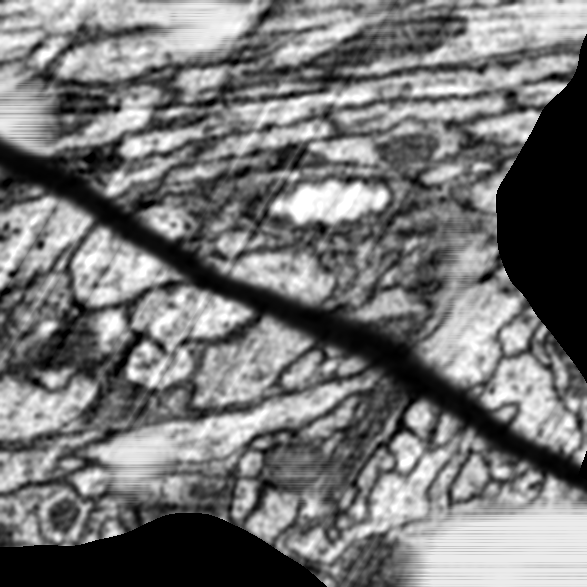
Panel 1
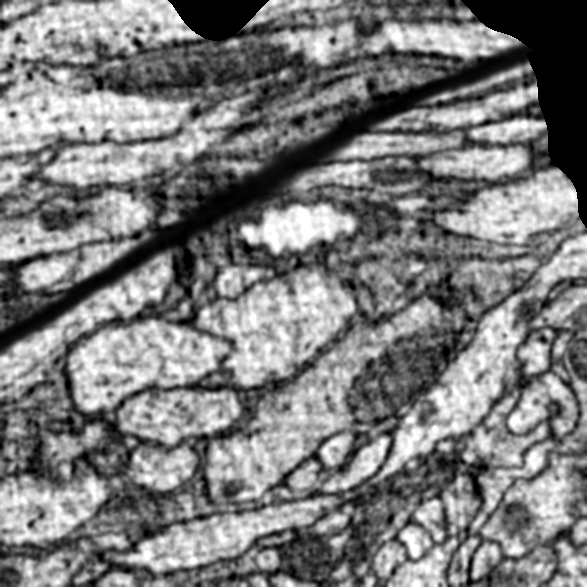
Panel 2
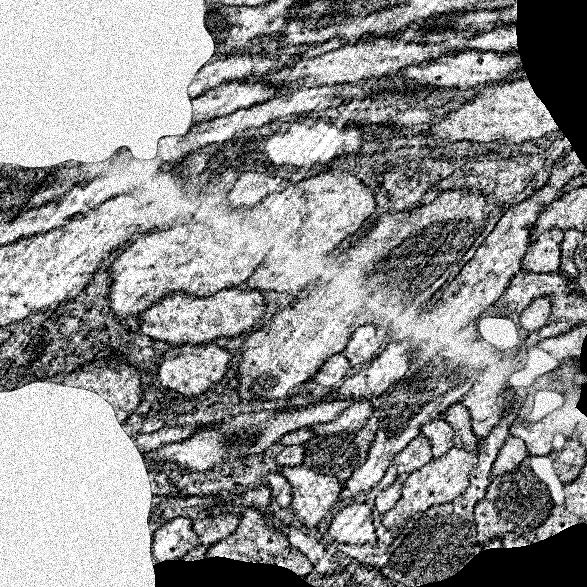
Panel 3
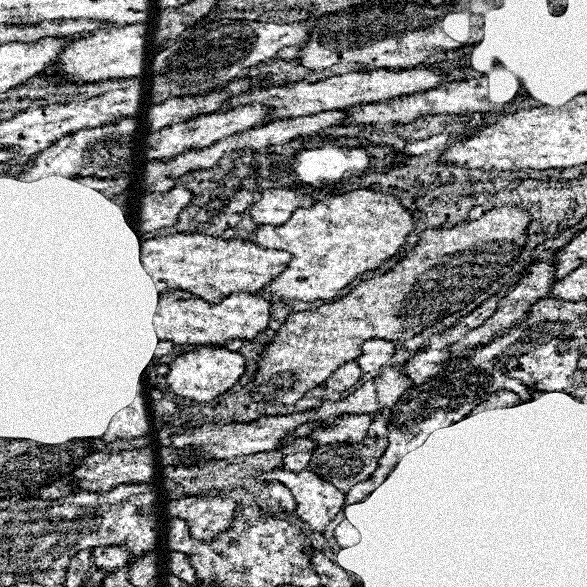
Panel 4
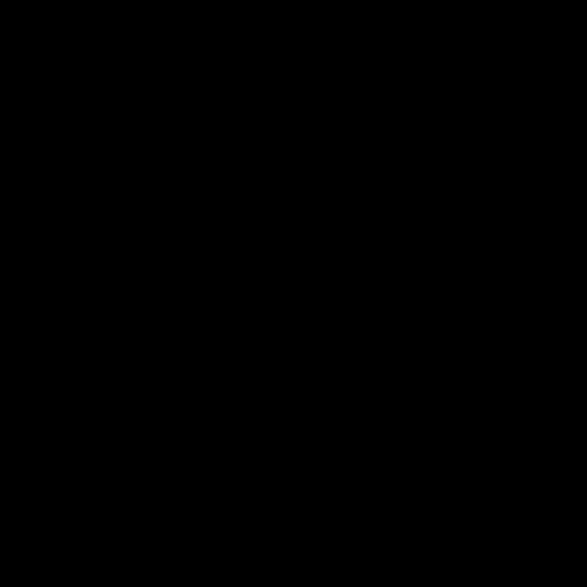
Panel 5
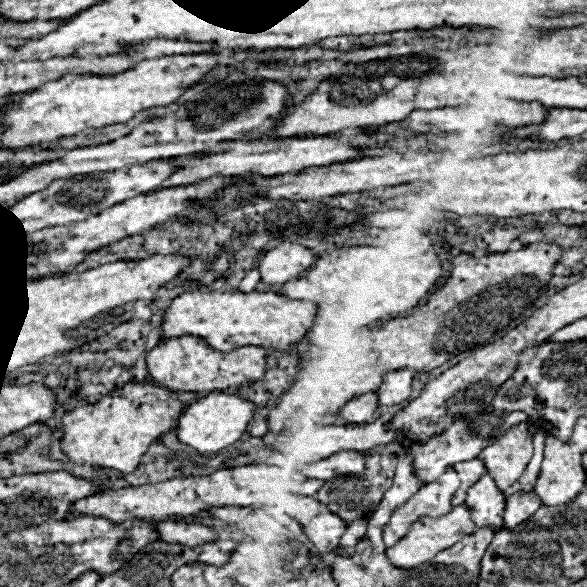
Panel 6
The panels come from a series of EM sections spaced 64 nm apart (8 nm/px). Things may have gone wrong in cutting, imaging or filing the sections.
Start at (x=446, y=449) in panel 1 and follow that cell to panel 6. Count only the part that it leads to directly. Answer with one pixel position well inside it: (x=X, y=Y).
(x=430, y=536)

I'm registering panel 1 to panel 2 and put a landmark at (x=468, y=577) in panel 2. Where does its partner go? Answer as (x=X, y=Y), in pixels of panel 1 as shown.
(x=452, y=494)

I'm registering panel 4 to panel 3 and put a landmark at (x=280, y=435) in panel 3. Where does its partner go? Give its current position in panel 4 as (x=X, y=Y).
(x=286, y=443)

